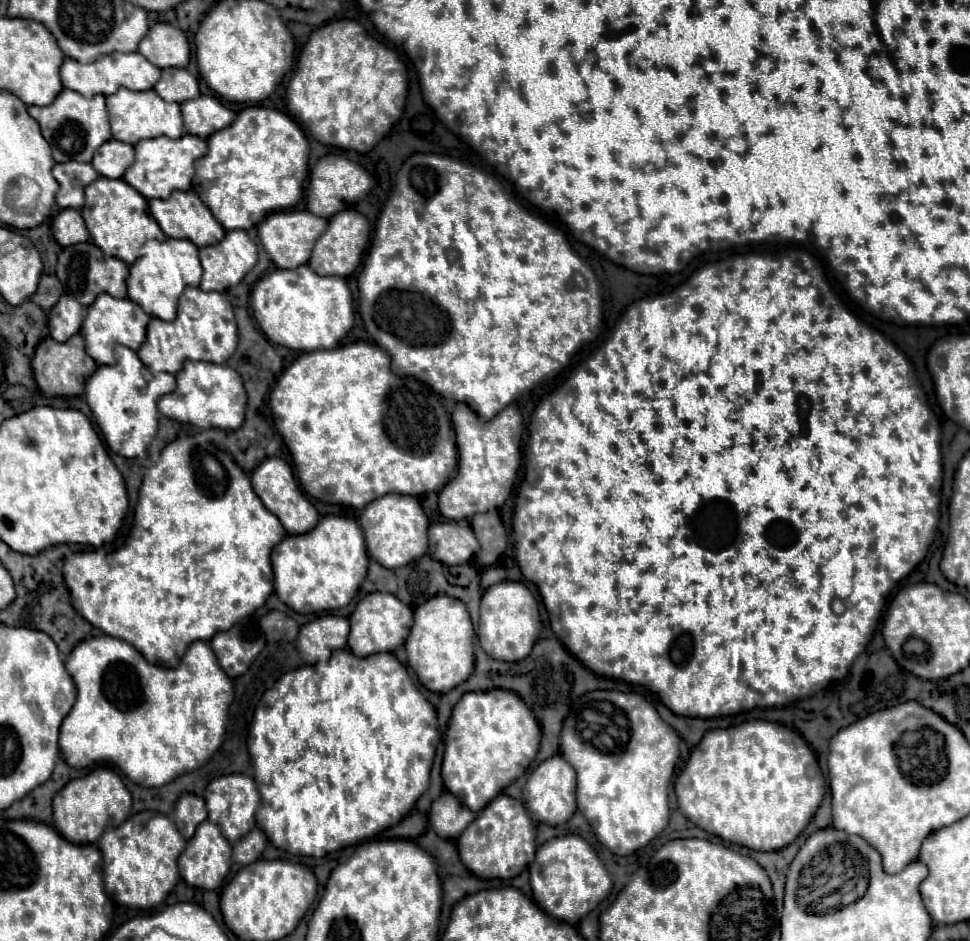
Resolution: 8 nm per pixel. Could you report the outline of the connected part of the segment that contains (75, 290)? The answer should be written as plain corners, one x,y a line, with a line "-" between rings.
87,241
87,243
69,245
61,251
59,265
57,265
57,279
61,281
67,295
79,299
79,303
83,303
83,305
91,305
95,301
95,297
101,293
125,297
127,295
127,287
125,287
127,271
129,271
129,267
121,259
105,257
103,251
99,251
99,247
95,247
91,241

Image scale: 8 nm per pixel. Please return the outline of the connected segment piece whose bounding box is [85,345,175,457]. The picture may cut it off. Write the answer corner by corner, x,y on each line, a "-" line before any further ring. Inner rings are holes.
115,345
115,365
97,367
95,375
87,381
85,399
93,411
97,425
103,431
107,445
123,457
145,455
157,431
157,401
159,395
175,389
175,377
171,373
151,373
151,379
145,377
145,365
139,361
137,353
129,347

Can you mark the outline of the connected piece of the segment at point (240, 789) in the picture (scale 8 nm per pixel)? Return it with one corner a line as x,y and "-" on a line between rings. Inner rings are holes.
231,773
231,775
213,779
205,789
205,803
207,803
207,813
209,813
207,819
219,825
219,829
231,843
241,839
249,829
255,827
255,809
259,805
259,791
255,787
253,777
249,775

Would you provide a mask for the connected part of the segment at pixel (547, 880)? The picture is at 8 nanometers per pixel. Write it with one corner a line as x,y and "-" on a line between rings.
579,835
555,837
537,849
537,857
529,866
532,898
547,915
577,925
591,909
595,909
611,891
613,881
593,851
593,847

